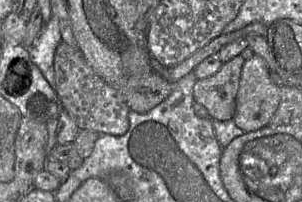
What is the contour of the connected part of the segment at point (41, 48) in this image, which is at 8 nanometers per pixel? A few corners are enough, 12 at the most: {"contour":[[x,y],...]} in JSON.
{"contour":[[50,18],[37,42],[30,60],[55,90],[54,56],[60,28]]}

